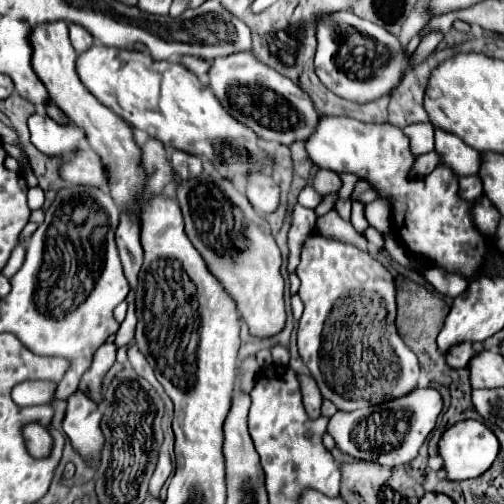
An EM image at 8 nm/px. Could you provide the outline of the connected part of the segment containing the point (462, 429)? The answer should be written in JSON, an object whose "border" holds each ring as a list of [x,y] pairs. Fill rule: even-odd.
{"border":[[[471,419],[459,421],[443,433],[443,437],[439,441],[439,455],[443,457],[449,479],[453,479],[453,481],[473,479],[473,477],[479,477],[483,471],[487,471],[489,465],[497,459],[499,441],[497,441],[495,433],[489,427],[485,427],[483,423],[471,421]]]}

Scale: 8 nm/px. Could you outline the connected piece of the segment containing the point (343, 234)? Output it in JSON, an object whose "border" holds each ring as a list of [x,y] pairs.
{"border":[[[335,209],[317,219],[317,231],[323,233],[325,237],[333,237],[333,239],[339,239],[343,243],[357,245],[363,251],[369,251],[369,243],[367,243],[365,235],[357,233],[355,227],[351,225],[351,221],[341,219]]]}

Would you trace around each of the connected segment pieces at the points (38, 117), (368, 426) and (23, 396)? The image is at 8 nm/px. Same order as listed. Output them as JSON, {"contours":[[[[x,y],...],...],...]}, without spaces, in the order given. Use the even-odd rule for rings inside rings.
{"contours":[[[[35,111],[29,117],[31,143],[45,155],[67,155],[79,147],[83,131],[73,125],[57,125],[45,111]]],[[[415,387],[409,395],[391,399],[387,403],[379,403],[355,411],[337,411],[329,419],[327,433],[333,435],[337,447],[343,453],[359,461],[373,461],[389,467],[407,465],[417,457],[427,435],[433,431],[441,409],[443,409],[443,397],[437,389]]],[[[23,381],[17,387],[13,387],[13,401],[19,407],[25,405],[45,405],[53,401],[53,393],[55,393],[55,383],[47,383],[47,381]]]]}

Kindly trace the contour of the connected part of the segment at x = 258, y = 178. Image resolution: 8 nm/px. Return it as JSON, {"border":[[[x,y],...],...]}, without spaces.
{"border":[[[249,171],[247,175],[247,191],[249,203],[259,213],[271,213],[279,205],[279,187],[271,179],[271,175],[261,171]]]}

